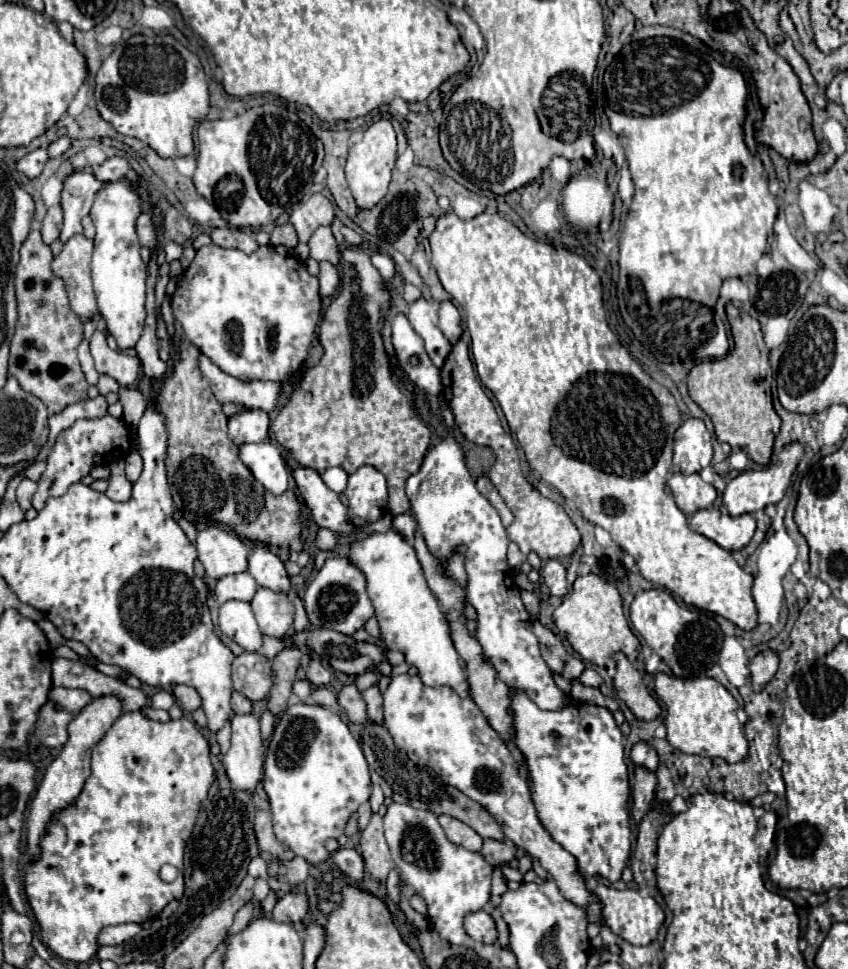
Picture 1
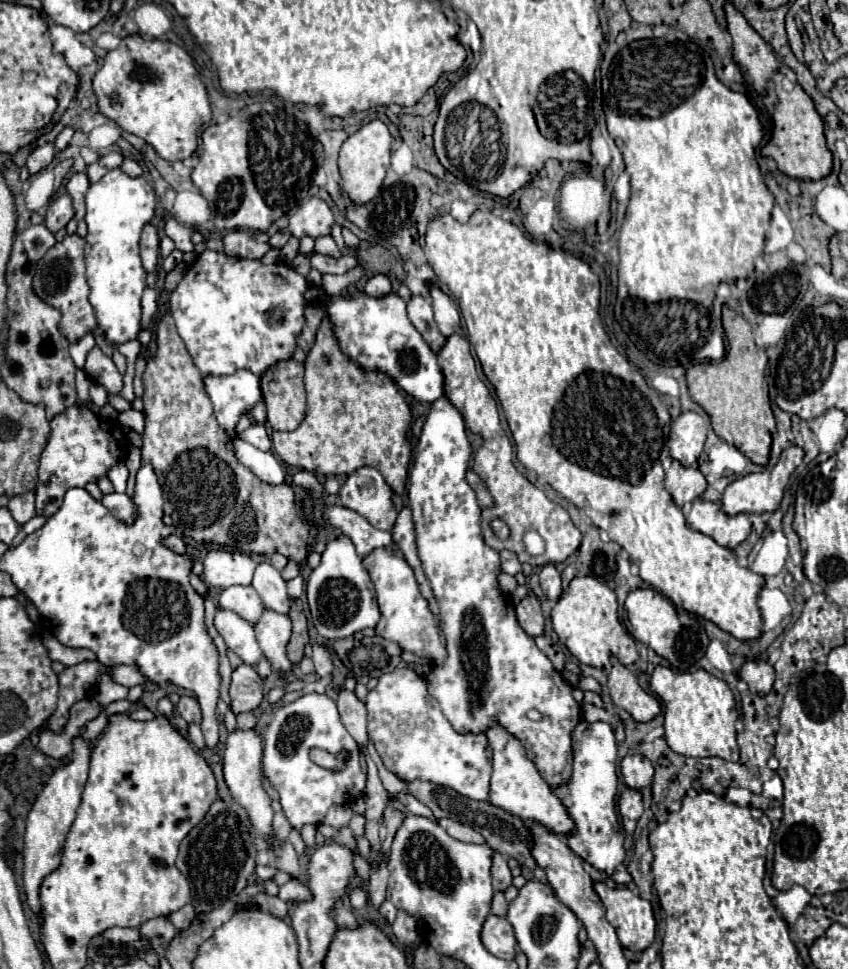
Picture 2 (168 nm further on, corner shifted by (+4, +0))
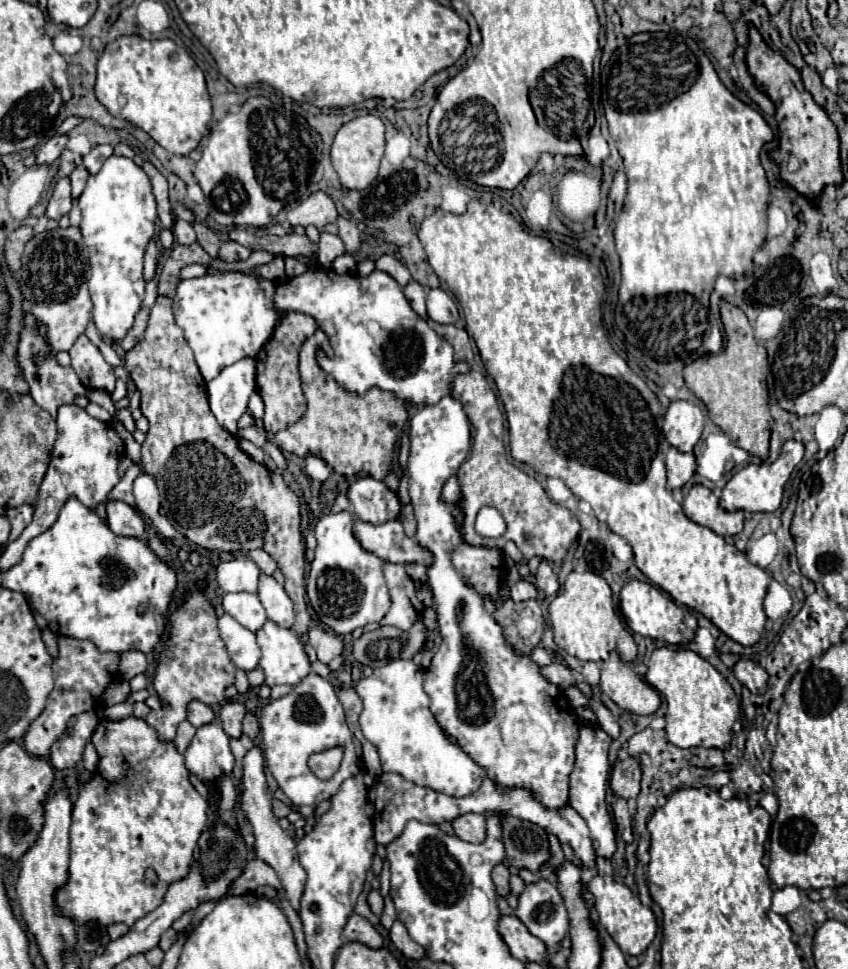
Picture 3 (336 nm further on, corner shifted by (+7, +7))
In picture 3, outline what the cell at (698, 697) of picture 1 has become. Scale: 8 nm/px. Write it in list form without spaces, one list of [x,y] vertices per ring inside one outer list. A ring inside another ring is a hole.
[[[658,647],[650,655],[646,681],[666,697],[666,733],[672,745],[728,749],[732,725],[740,717],[740,701],[730,683],[706,659],[688,649]]]

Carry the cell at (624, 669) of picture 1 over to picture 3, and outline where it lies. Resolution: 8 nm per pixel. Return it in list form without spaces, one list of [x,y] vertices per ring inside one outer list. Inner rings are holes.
[[[616,651],[610,653],[608,661],[602,667],[600,689],[620,709],[632,711],[636,715],[652,715],[660,707],[658,691],[642,681],[630,665],[622,663]]]

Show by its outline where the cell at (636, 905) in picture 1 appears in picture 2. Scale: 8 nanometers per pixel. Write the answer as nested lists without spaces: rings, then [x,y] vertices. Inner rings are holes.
[[[603,882],[595,884],[595,892],[599,894],[599,898],[607,910],[607,920],[617,930],[619,942],[633,952],[645,950],[655,938],[655,916],[653,916],[649,900],[643,900],[641,896],[633,894],[629,888],[609,888]]]

